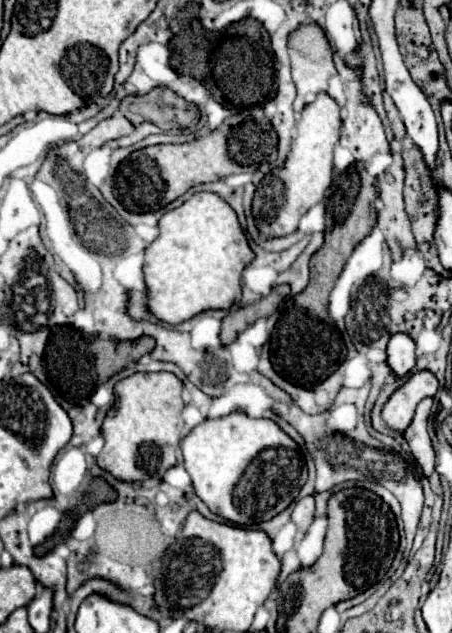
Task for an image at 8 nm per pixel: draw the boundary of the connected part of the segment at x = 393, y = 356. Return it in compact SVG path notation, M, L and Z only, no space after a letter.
M397 332L387 344L387 362L395 376L407 376L415 366L415 342L409 334Z

